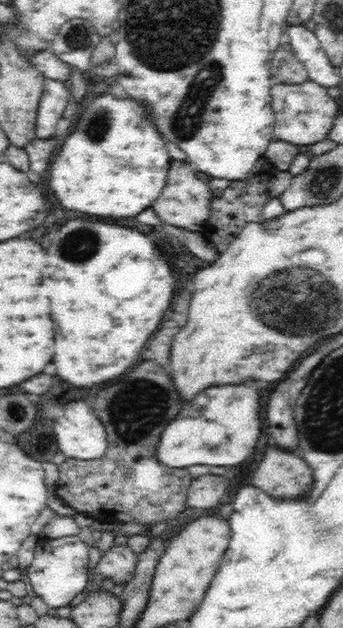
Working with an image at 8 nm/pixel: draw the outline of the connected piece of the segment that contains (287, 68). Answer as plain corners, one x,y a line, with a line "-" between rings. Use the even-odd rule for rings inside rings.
280,45
271,61
271,77
282,84
299,84
309,80
307,69
294,55
290,45

